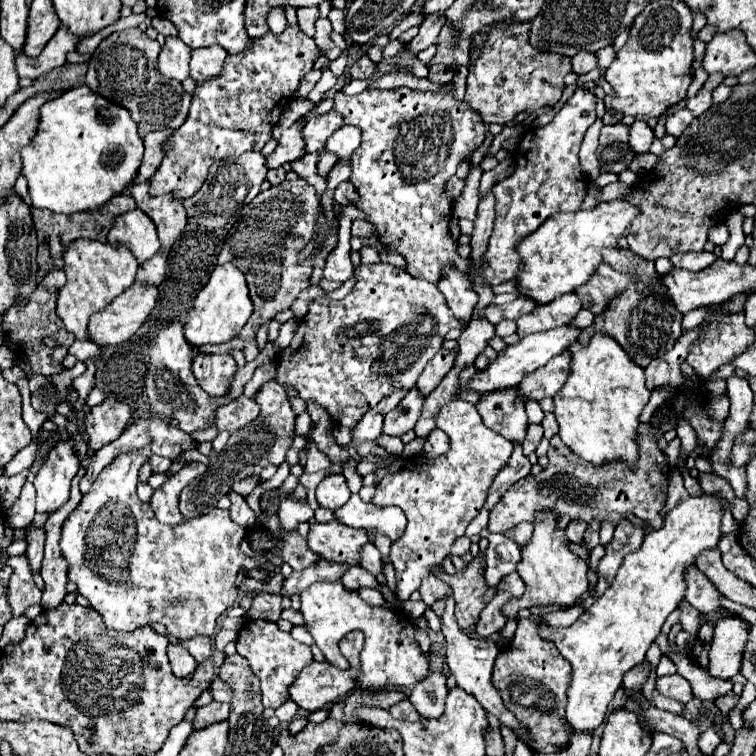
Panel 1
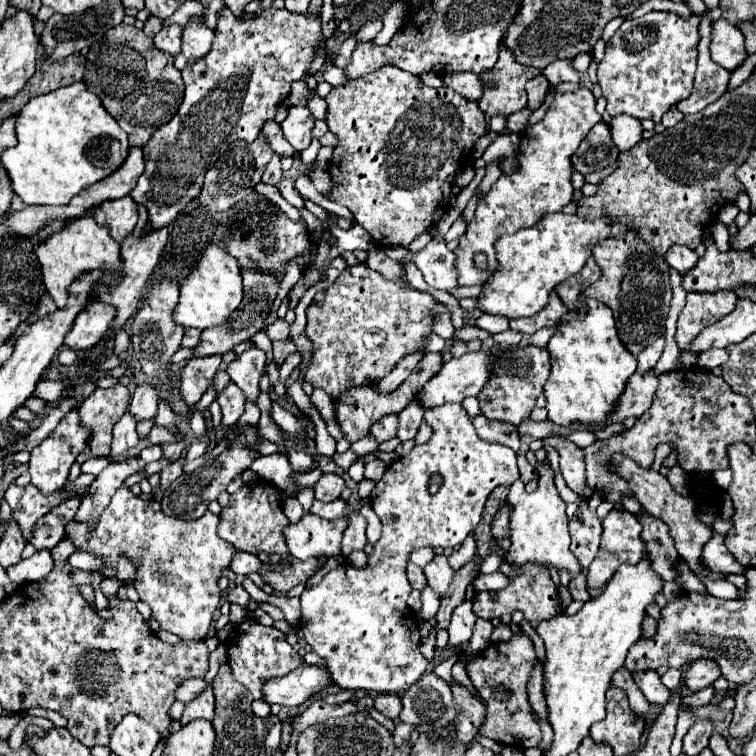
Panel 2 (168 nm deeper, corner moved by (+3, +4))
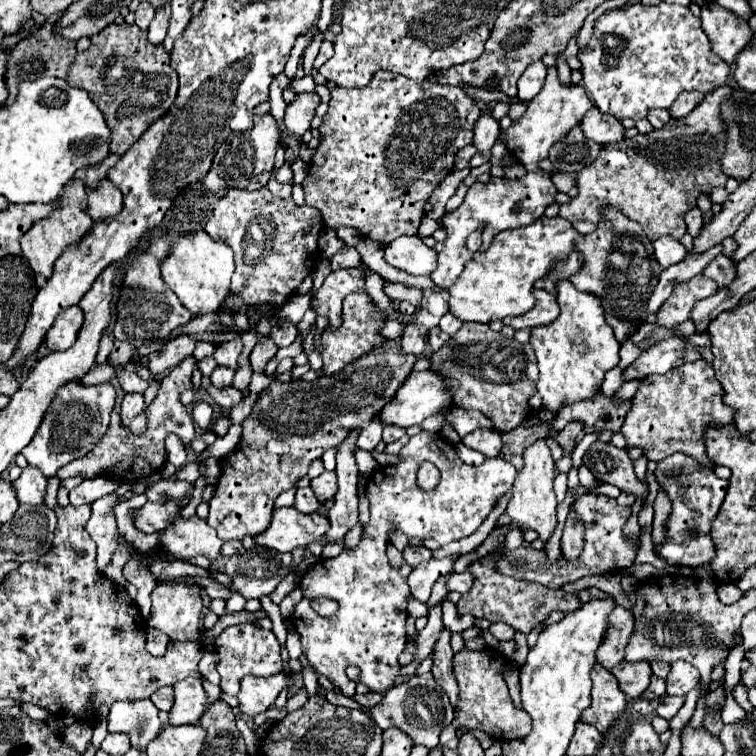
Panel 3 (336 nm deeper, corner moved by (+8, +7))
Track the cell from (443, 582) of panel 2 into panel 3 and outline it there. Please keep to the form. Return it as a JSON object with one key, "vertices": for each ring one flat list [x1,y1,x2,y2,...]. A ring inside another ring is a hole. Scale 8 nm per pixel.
{"vertices":[[407,545,407,547,403,549,403,559,405,559,411,567,415,567,415,565,419,565,419,563,429,561,429,559,431,559,431,551,425,549,423,545]]}

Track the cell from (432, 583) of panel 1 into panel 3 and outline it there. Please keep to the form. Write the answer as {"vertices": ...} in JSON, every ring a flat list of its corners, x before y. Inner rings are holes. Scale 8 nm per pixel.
{"vertices":[[389,543,389,549,387,549,387,557,389,557,389,563,395,571,399,571,403,577,409,577,409,573,413,571,405,561,403,561,403,555,399,549,395,549,391,543]]}

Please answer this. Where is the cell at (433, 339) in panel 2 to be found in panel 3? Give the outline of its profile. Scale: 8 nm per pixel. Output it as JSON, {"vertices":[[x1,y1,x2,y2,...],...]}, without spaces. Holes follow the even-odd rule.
{"vertices":[[387,319,385,323,383,323,383,327,379,329,379,333,383,335,383,337,387,337,387,339,397,339,397,337,401,337,401,333,403,333,403,325,399,323,399,321,393,321,393,319]]}

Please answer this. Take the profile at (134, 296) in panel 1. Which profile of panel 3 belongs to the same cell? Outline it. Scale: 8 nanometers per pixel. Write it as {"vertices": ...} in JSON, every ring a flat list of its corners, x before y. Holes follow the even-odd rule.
{"vertices":[[77,305,61,311,55,323,51,325,49,333,45,335,43,341,45,347,51,351,67,351,75,343,81,325,83,325,83,311]]}

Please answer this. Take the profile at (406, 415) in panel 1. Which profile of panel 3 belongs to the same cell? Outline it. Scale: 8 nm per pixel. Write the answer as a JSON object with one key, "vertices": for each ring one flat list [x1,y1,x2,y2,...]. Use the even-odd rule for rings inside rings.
{"vertices":[[371,421,371,423,363,429,363,433,359,435,357,447,363,449,363,451,373,451,373,449,379,445,379,441,381,441,381,431,383,431,381,423,379,423,379,421]]}

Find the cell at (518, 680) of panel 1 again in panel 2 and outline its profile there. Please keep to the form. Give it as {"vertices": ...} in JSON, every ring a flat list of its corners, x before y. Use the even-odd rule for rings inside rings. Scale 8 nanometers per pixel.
{"vertices":[[516,632,508,642,492,642,484,652,482,658,470,662,466,666,472,684,478,688,480,696,488,702,488,720,480,728,482,736,488,736,496,742,504,742,514,748,532,748,538,746,542,740,542,730,538,720,534,718,534,710,528,700,528,678,538,662,534,642,526,632]]}

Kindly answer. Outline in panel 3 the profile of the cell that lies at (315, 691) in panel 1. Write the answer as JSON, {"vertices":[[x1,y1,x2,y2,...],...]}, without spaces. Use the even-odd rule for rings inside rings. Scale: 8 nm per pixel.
{"vertices":[[277,673,273,677,243,677,241,689,237,693,241,713,255,717,267,711,275,703,279,691,283,687,289,687,291,681,293,679,283,673]]}

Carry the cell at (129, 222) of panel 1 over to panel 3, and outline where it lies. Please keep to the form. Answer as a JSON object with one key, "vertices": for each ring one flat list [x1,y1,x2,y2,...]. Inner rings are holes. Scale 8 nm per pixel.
{"vertices":[[109,179,99,181,99,185,93,189,87,189,87,197,87,213,93,221,113,217,123,207,123,195]]}

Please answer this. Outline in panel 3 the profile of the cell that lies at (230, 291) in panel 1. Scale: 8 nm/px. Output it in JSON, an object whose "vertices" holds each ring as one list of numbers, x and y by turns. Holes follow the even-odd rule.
{"vertices":[[203,229,193,235,181,235,169,249,165,263,161,263,163,281,193,315,215,313,219,309,221,301,229,295,233,269,233,251,229,245,223,245,223,241,213,241]]}

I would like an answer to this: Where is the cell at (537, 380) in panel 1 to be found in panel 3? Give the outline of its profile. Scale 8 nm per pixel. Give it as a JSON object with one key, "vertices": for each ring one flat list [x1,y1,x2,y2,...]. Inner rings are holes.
{"vertices":[[465,323,439,351,433,351,429,355,429,371,433,373,441,373,441,377,445,377,445,383,449,385,449,393,453,397,453,405,463,407,463,409,477,409,481,413,485,413,495,429,499,433,511,431,515,429,523,419,527,419,529,415,529,397,533,393,537,393,537,359,533,353,533,347,529,343,519,343,515,339,503,337,501,333,495,333,489,329,489,325,481,325,481,323]]}

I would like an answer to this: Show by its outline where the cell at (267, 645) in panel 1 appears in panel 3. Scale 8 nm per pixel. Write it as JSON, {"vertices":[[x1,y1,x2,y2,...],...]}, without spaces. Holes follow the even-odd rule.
{"vertices":[[251,623,245,625,233,625,225,629,217,641,215,641,215,651,219,655,217,661,217,673,221,675,221,689,229,695,237,695,239,691,239,681,245,675,255,675,255,677,269,677,277,675,281,671,281,655,279,655,279,641,275,639,273,631,263,631]]}

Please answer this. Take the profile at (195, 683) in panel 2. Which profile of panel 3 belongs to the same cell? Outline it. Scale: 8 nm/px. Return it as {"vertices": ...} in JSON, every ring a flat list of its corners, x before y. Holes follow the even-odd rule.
{"vertices":[[161,687,161,689,157,689,157,693,153,693,151,701,153,701,153,705,159,711,169,711,173,707,173,687]]}

